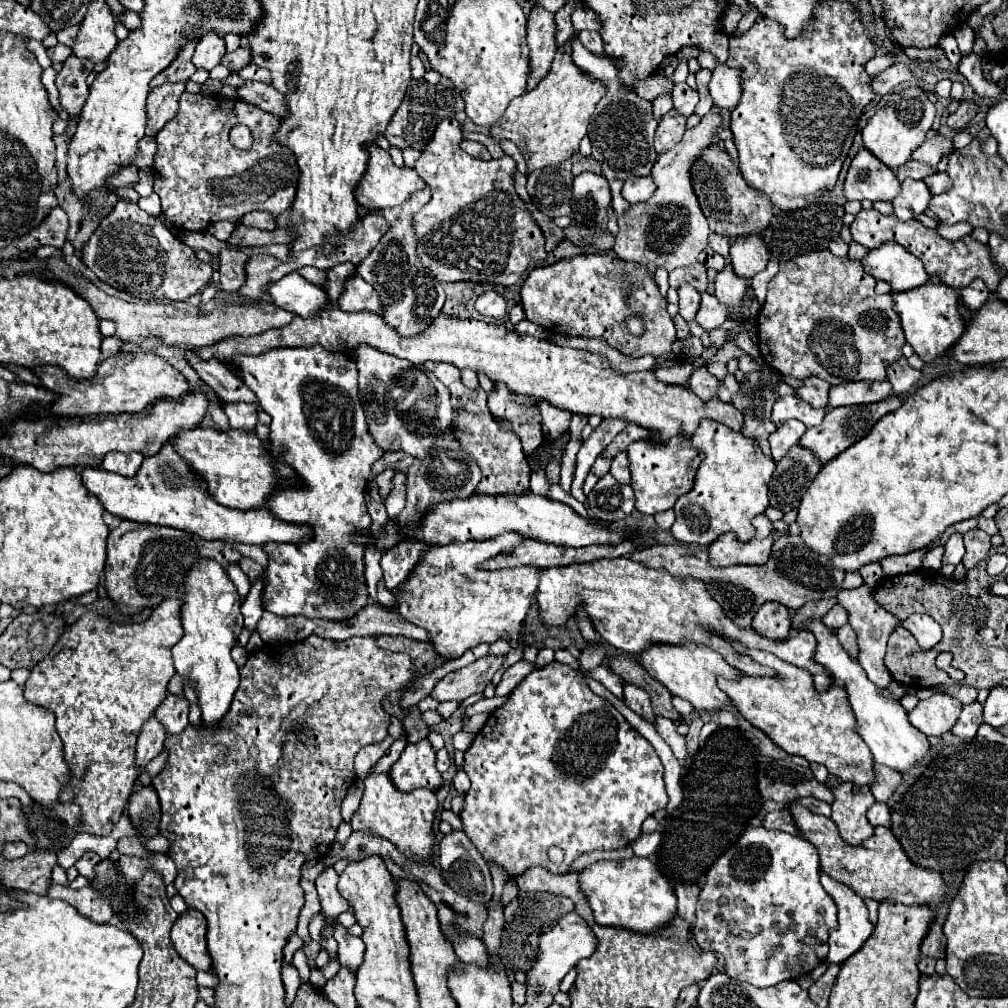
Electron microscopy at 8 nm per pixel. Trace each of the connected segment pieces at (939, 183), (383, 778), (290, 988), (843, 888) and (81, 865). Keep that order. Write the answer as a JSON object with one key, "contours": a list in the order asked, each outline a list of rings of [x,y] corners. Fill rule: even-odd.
{"contours":[[[[941,171],[931,173],[929,177],[925,177],[925,183],[929,185],[929,189],[931,189],[933,195],[945,193],[945,191],[951,187],[951,179],[949,179],[949,175],[947,175],[947,173],[941,173]]],[[[373,771],[365,777],[365,791],[359,809],[351,817],[351,827],[371,829],[373,833],[393,841],[409,859],[427,861],[431,857],[433,845],[433,817],[437,811],[437,797],[431,789],[413,789],[409,793],[399,791],[391,779],[391,775]]],[[[293,963],[283,965],[283,983],[285,983],[285,991],[287,991],[287,1005],[291,1005],[295,999],[295,991],[299,989],[299,983],[301,983],[299,971]]],[[[821,875],[821,885],[833,897],[839,909],[839,925],[829,935],[827,961],[841,965],[847,957],[859,951],[861,945],[871,937],[873,925],[869,923],[865,901],[851,887],[831,879],[829,875]]],[[[83,853],[79,859],[77,859],[77,863],[75,863],[75,867],[77,867],[77,871],[81,873],[81,875],[85,875],[87,879],[91,879],[91,875],[93,875],[93,865],[99,861],[101,857],[97,855],[97,853]]]]}

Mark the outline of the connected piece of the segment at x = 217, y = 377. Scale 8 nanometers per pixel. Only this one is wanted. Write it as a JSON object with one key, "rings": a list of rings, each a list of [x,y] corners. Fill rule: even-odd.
{"rings":[[[187,351],[187,359],[189,365],[197,371],[197,375],[219,395],[219,399],[223,403],[257,403],[255,393],[251,393],[245,383],[235,377],[223,363],[219,363],[217,359],[209,359],[203,361],[199,357],[195,357],[193,351]]]}

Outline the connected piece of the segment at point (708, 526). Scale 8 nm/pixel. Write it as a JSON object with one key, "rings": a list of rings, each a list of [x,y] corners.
{"rings":[[[703,419],[699,431],[691,437],[691,443],[705,453],[705,459],[697,469],[693,489],[679,497],[673,507],[677,517],[671,527],[673,537],[679,543],[695,543],[703,547],[729,531],[743,543],[753,539],[755,529],[751,519],[769,507],[767,483],[775,471],[775,461],[765,457],[753,439],[747,439],[739,431],[729,431],[725,425],[711,419]]]}

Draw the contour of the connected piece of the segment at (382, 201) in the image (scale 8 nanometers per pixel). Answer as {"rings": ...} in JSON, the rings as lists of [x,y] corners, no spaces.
{"rings":[[[375,145],[371,147],[371,163],[367,167],[367,175],[363,177],[363,183],[359,183],[355,197],[361,207],[367,207],[369,211],[377,211],[377,209],[381,211],[381,209],[405,203],[415,191],[421,191],[421,189],[427,189],[427,183],[417,175],[415,169],[397,167],[391,161],[391,155],[383,151],[379,145]]]}

